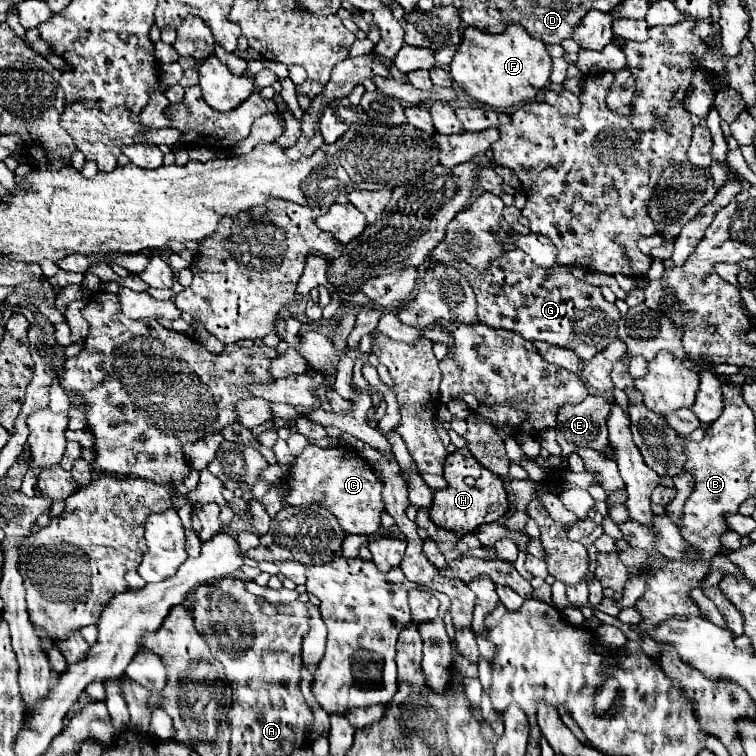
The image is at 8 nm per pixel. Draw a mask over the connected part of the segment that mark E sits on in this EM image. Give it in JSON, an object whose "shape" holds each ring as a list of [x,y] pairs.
{"shape":[[[588,396],[580,404],[566,404],[558,412],[558,424],[556,424],[556,440],[562,446],[562,452],[568,456],[570,452],[578,452],[580,448],[594,448],[594,450],[606,450],[608,448],[608,426],[606,418],[610,414],[612,402],[602,396]]]}

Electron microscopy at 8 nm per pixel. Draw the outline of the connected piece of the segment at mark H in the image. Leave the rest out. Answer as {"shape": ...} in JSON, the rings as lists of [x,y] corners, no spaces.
{"shape":[[[460,448],[454,454],[446,456],[444,480],[448,482],[448,486],[442,490],[434,490],[434,500],[430,506],[430,518],[436,526],[454,530],[456,534],[464,536],[468,532],[474,532],[474,528],[484,522],[496,522],[508,510],[502,478],[484,468],[466,448]]]}

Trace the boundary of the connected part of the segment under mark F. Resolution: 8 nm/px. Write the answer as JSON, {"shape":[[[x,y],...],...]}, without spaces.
{"shape":[[[512,24],[496,36],[466,28],[450,64],[450,74],[454,82],[474,100],[494,108],[510,108],[518,102],[534,100],[538,96],[538,92],[548,84],[550,66],[552,58],[546,50],[546,44],[532,38],[522,26]]]}

